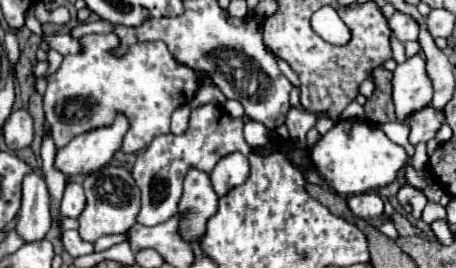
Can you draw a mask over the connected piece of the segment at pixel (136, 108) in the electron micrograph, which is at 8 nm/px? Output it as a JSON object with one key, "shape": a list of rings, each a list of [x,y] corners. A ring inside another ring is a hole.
{"shape":[[[114,33],[84,35],[82,45],[82,53],[66,55],[60,69],[48,77],[44,93],[46,123],[50,123],[54,137],[64,139],[62,143],[68,143],[74,137],[72,133],[68,135],[68,131],[92,131],[94,127],[102,127],[100,123],[110,127],[114,115],[122,111],[126,119],[130,119],[130,131],[126,131],[120,151],[142,151],[154,137],[170,131],[172,111],[190,103],[200,87],[200,75],[178,63],[162,41],[130,45],[122,57],[114,55],[114,49],[120,45]]]}

